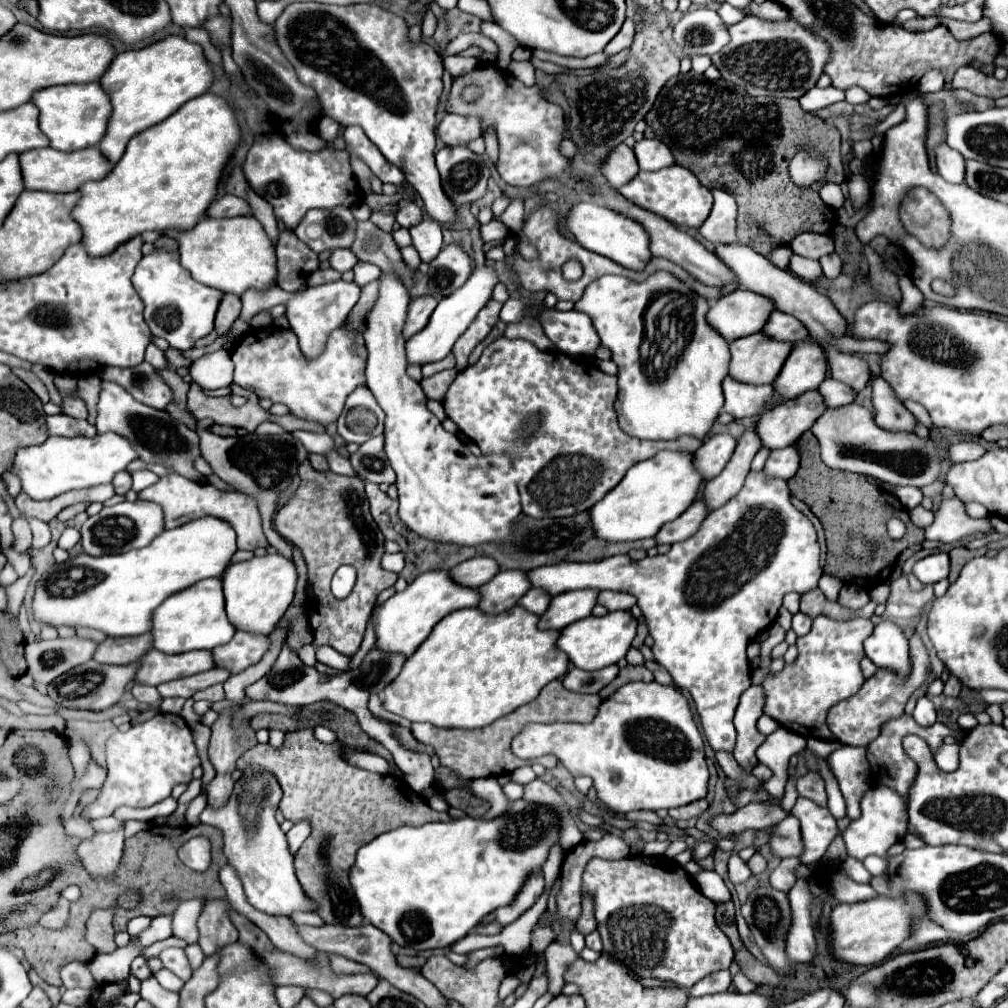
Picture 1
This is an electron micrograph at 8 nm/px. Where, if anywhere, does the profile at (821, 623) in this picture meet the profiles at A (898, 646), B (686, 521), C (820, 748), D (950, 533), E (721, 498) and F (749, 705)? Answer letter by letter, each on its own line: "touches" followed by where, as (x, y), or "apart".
A: touches (866, 638)
B: apart
C: touches (820, 739)
D: apart
E: apart
F: touches (763, 698)

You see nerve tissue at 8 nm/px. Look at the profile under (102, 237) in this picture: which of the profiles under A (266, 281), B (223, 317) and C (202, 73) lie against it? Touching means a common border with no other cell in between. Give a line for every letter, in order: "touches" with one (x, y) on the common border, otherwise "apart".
A: touches (182, 230)
B: apart
C: touches (156, 124)

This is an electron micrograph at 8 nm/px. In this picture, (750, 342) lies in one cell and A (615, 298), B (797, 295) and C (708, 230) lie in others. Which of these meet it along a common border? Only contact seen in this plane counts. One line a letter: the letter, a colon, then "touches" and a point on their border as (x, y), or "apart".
A: touches (729, 358)
B: apart
C: apart

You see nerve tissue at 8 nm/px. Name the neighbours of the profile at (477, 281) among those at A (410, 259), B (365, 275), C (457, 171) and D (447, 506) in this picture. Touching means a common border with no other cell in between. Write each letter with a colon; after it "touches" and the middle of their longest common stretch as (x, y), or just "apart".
A: apart
B: apart
C: apart
D: touches (404, 352)

